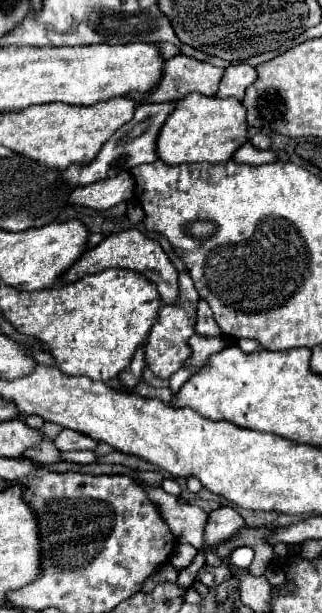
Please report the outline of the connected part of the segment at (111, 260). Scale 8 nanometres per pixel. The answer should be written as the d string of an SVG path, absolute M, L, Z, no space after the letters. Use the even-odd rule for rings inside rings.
M129 229L129 231L119 231L119 233L111 233L107 239L103 239L97 247L87 249L85 255L65 273L67 283L73 283L85 275L95 275L101 273L105 269L111 267L119 267L119 269L131 269L131 271L141 271L145 277L153 279L157 283L157 289L161 291L161 299L163 303L175 303L177 299L177 279L179 273L173 267L173 263L169 261L169 257L165 255L165 251L161 249L159 241L149 239L147 235L143 235L137 229Z

